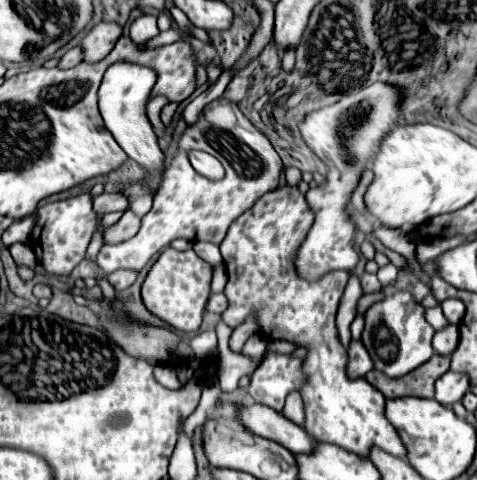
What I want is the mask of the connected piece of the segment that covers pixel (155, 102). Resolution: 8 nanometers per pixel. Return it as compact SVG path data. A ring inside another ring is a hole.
M156 96L152 98L148 103L147 116L156 132L165 129L165 126L160 119L160 113L162 108L167 103L169 103L169 100L164 96Z

